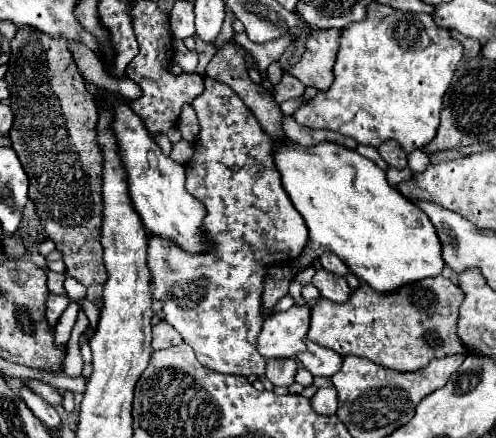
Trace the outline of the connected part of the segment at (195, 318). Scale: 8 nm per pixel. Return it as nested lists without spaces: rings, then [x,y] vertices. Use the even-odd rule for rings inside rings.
[[[205,76],[205,90],[203,94],[199,94],[193,104],[191,104],[197,112],[197,118],[199,118],[199,126],[201,126],[201,132],[195,140],[195,154],[193,158],[185,164],[185,170],[187,170],[187,190],[199,198],[205,208],[207,208],[207,218],[203,222],[203,228],[207,230],[209,238],[215,242],[213,250],[209,250],[207,254],[187,254],[183,252],[179,246],[163,240],[163,238],[157,238],[157,236],[151,236],[149,238],[149,268],[151,268],[151,274],[153,274],[153,298],[161,300],[163,302],[163,312],[165,312],[165,320],[181,334],[183,342],[187,342],[193,350],[195,350],[195,356],[197,360],[215,370],[215,372],[221,372],[221,374],[235,374],[235,376],[265,376],[265,360],[263,356],[257,352],[257,338],[259,338],[259,330],[265,322],[263,314],[261,314],[261,294],[263,294],[263,280],[265,280],[265,274],[267,274],[267,266],[275,264],[275,262],[285,262],[285,260],[293,260],[297,258],[297,254],[301,254],[301,250],[305,248],[307,244],[307,226],[303,222],[303,216],[295,210],[295,206],[291,206],[291,200],[287,198],[287,192],[283,190],[283,182],[279,180],[279,172],[275,170],[275,164],[273,164],[273,140],[263,132],[263,128],[259,126],[257,118],[251,114],[251,110],[247,110],[247,106],[243,104],[243,100],[223,82],[215,82],[213,78]]]

